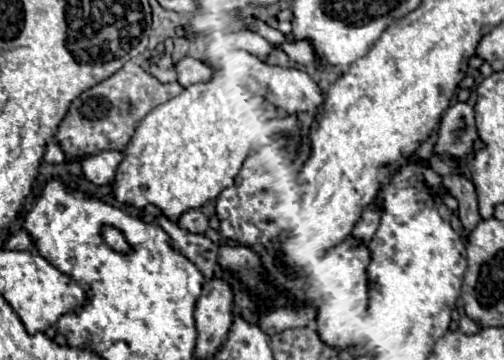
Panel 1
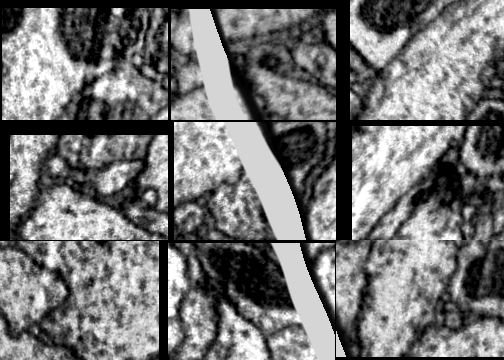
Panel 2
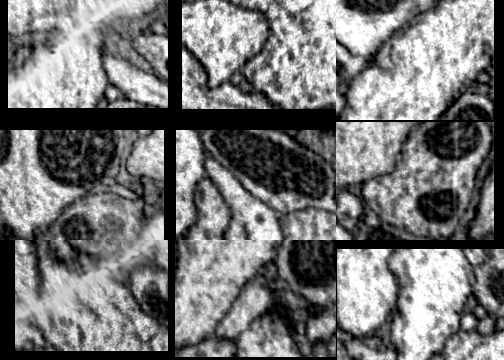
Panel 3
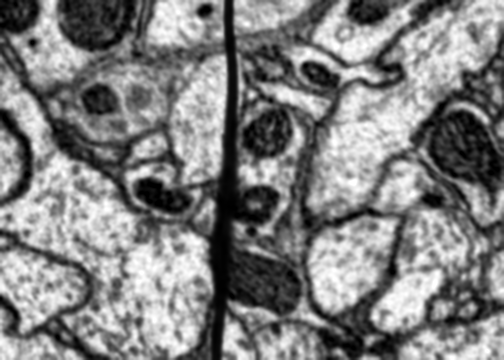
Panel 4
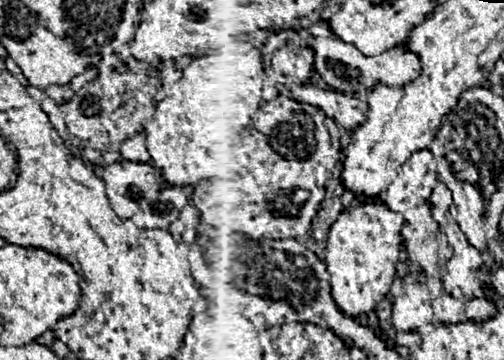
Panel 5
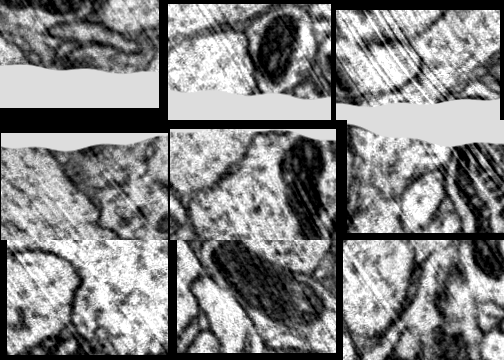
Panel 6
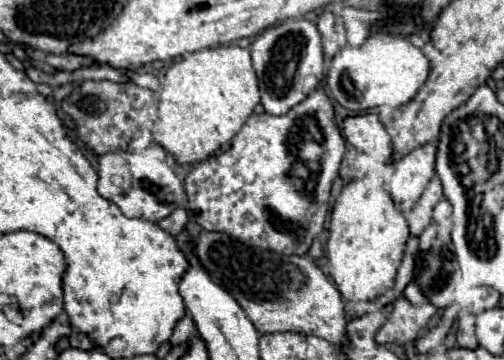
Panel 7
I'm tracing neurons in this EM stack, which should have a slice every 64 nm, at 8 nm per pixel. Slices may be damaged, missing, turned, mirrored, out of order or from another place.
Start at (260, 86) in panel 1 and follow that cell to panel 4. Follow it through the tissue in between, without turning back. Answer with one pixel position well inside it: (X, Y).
(318, 106)

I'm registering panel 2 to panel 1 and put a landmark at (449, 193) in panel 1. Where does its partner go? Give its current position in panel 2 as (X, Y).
(471, 197)

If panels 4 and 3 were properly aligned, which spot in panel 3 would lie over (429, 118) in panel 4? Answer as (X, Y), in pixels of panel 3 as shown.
(445, 110)

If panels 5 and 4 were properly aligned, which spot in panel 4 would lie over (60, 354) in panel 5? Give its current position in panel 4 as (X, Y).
(66, 345)

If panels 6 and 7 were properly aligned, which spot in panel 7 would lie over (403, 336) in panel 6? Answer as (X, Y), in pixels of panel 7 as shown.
(396, 312)

